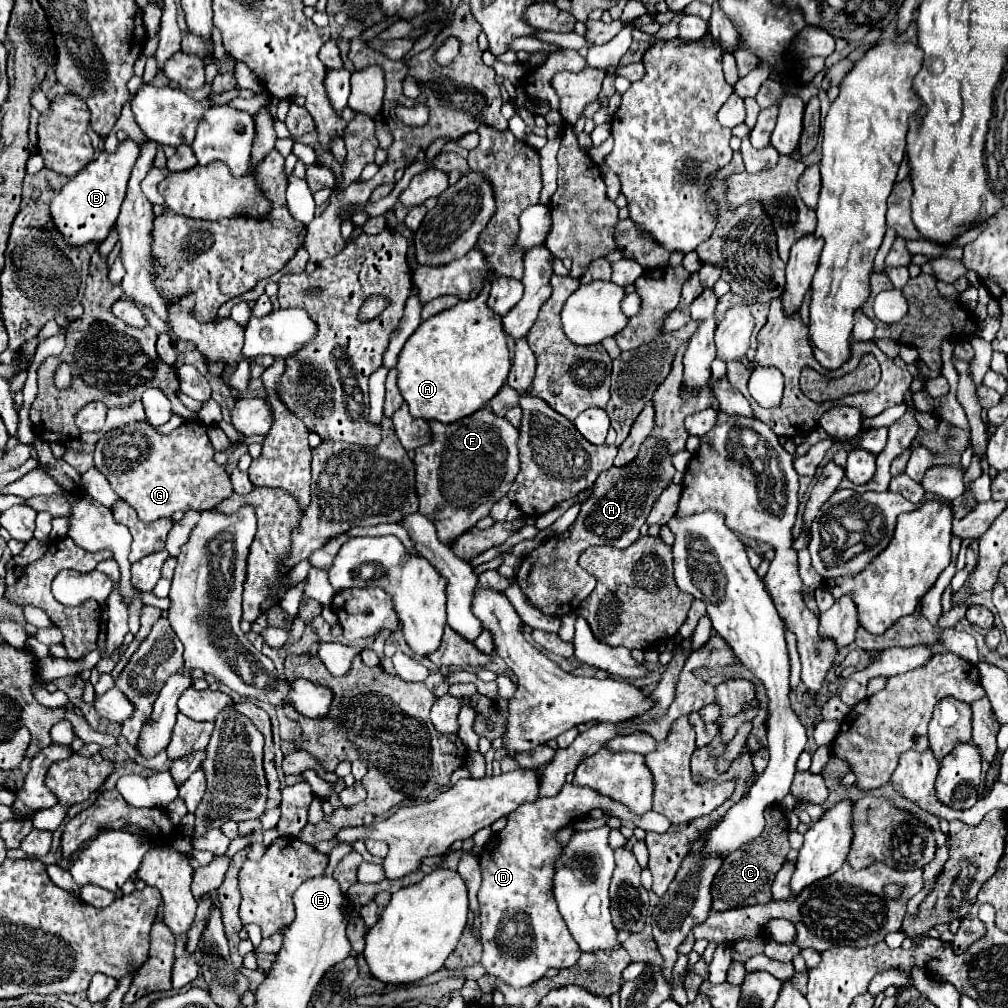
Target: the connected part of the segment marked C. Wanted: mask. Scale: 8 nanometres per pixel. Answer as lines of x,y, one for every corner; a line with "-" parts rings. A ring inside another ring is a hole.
771,805
765,811
767,827
763,831
763,837
757,839
757,843
747,843
743,851
735,851
735,855
727,855
723,861
721,869
717,871
713,885
711,885
711,895
713,895
713,911
729,911
733,907
747,907
747,905
757,905
757,903
767,903
773,899
771,895
771,885
777,875
777,871
783,867
787,853
791,848
800,850
804,836
798,831
787,831
787,821
785,813
777,809
779,805
-
789,833
789,841
787,841
-
789,843
790,846
789,847

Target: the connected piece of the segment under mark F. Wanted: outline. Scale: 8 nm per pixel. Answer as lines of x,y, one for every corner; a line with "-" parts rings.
489,407
447,425
431,421
429,427
431,441
417,447
413,459
419,513
435,523
439,541
451,545
509,493
519,473
519,429
509,419
497,417

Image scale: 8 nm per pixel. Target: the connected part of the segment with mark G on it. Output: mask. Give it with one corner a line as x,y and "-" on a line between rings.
147,421
129,423
107,431
95,445
95,467
107,477
111,489
127,501
143,521
171,517
177,511
213,509
233,493
231,477
225,465
215,463
215,449
201,421
183,423
175,431
163,435

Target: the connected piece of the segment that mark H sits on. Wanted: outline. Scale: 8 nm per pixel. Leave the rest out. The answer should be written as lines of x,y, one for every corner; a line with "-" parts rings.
685,347
679,349
673,361
673,369
665,379
665,383
659,385
657,391
653,393
655,427
649,433
649,437
641,443
639,455
625,467
611,467
609,471
601,473
595,481
595,489
591,497
585,503
581,503
581,511
575,523
563,535
543,543
531,555
523,557
523,563
519,565
515,575
517,583
521,591
527,595
527,599
545,615
561,617
569,611
575,613
579,609
579,603
595,589
597,583
593,575
583,571
577,565
581,551
585,551
589,545
613,545
619,549
629,547
641,535
639,529
647,521
649,511
655,505
655,499
671,483
675,475
675,467
671,459
675,453
685,449
685,443
689,439
689,433
685,429
685,419
693,413
709,409
713,397
711,389
707,387
703,389
703,393
699,393
695,399
689,399
687,403
679,399
679,387
683,381
683,363
681,363
683,353

